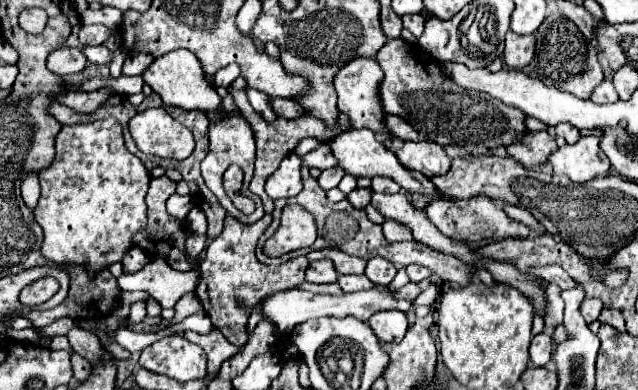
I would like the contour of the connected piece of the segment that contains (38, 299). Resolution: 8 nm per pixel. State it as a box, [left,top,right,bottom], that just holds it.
[19,276,60,306]

